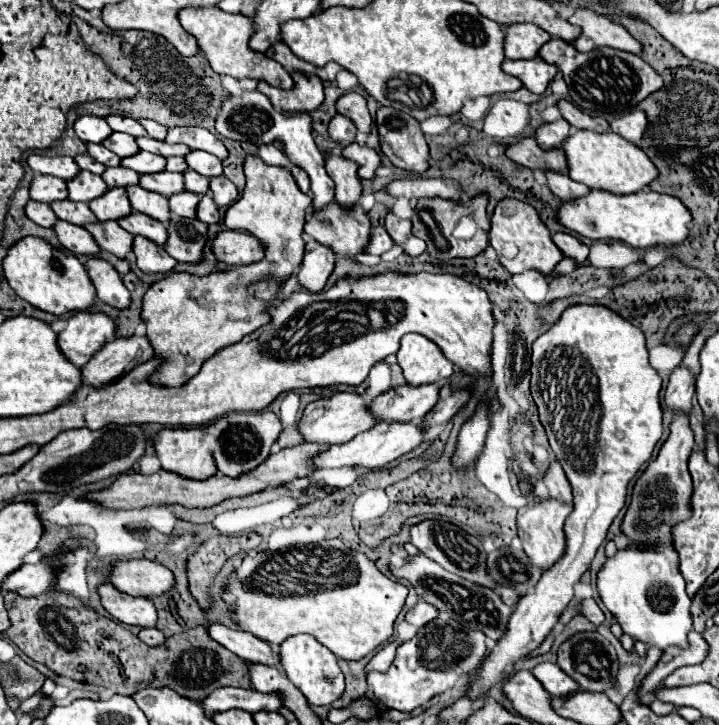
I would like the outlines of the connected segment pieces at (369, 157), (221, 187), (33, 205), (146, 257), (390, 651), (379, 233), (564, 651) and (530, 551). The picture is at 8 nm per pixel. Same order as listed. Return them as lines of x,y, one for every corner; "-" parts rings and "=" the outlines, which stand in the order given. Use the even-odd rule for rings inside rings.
350,144
350,146
344,146
342,154
348,158
348,160
354,160
358,162
358,176
360,178
366,178
366,180
372,180
376,176
376,168
380,166
380,156
376,150
368,148
368,146
358,146
358,144
=
218,176
218,178
212,178
210,180
210,190
214,194
214,202
218,206
230,206
236,196
238,196
238,190
236,186
226,178
226,176
=
34,200
28,202
26,216
32,222
36,222
38,226
42,226
42,228
54,228
54,224
58,220
56,214
54,214
54,210
50,208
50,204
40,204
40,202
34,202
=
144,236
134,238
134,254
136,254
138,268
146,274
152,274
152,272
168,274
178,264
178,260
168,256
168,252
162,246
154,244
152,240
148,240
=
397,639
389,644
386,644
378,654
374,654
374,658
368,662
366,672
370,670
378,670
378,672
386,672
392,664
396,654
396,648
402,643
401,639
=
378,226
378,228
372,228
370,232
370,240
368,240
368,246
364,248
366,254
374,254
374,256
380,256
382,252
390,250
394,246
394,242
390,240
388,232
384,226
=
580,632
568,638
558,648
558,666
582,688
588,692
602,692
606,694
610,688
616,686
618,674
618,658
614,646
598,632
=
530,498
528,504
518,510
518,536
522,540
524,552
528,554
528,558
532,560
534,566
540,566
542,570
546,570
564,554
564,546
566,546
564,522
570,516
570,512
572,512
572,506
552,500
552,498
538,500
538,502
534,502
534,498

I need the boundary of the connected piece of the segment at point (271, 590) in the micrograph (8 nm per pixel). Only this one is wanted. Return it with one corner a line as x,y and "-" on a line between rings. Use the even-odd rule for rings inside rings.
322,540
302,548
248,554
240,560
234,572
236,580
228,580
224,592
234,594
236,598
232,612
236,614
236,624
240,630
254,634
268,644
282,644
294,634
310,634
342,660
360,660
380,644
388,642
394,630
394,622
402,612
408,596
408,588
404,584
384,576
372,560
368,560
362,552
344,546
342,540

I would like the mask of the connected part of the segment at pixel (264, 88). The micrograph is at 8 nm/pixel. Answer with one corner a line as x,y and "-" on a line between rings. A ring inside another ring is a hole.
292,72
294,88
282,90
266,82
258,82
258,90
270,98
270,102
284,112
310,112
324,102
322,80
318,76
304,76
302,72

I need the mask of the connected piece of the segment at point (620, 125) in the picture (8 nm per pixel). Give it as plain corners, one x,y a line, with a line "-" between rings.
632,110
620,118
614,118
610,122
610,130
618,132
628,142
638,142
646,130
646,124
648,124
646,114
640,110

